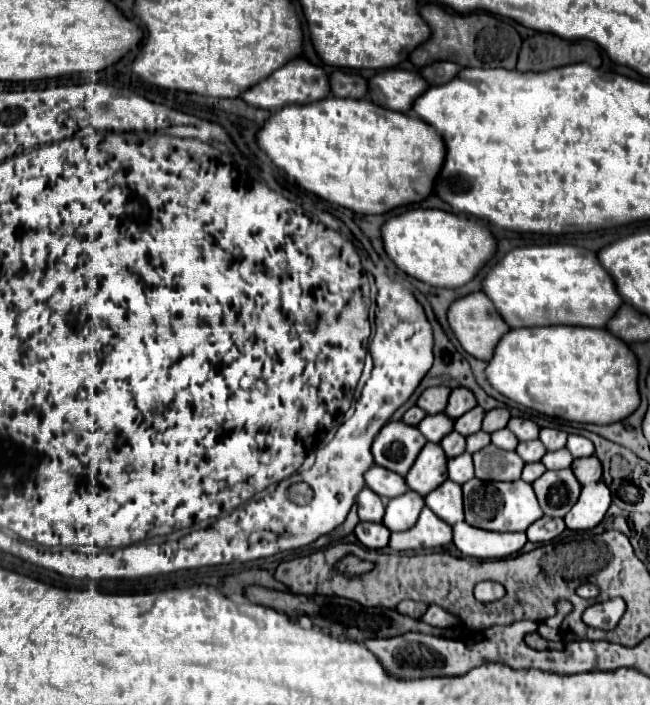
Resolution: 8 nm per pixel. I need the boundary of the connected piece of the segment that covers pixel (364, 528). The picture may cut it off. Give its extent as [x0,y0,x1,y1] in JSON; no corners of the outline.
[354,522,390,550]

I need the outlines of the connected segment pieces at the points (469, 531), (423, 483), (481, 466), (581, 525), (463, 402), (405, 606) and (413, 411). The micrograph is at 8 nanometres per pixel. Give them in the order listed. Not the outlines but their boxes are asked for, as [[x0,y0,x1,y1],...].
[[452,522,526,560],[404,444,448,496],[472,444,524,482],[564,482,612,530],[444,388,476,420],[396,600,426,618],[402,406,426,426]]

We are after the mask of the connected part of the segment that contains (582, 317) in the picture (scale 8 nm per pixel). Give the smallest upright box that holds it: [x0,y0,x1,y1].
[482,244,622,328]

